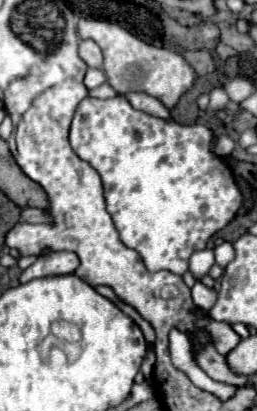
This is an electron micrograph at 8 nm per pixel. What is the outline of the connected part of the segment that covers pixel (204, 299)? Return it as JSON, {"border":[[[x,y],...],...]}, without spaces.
{"border":[[[200,280],[192,286],[192,300],[198,308],[204,308],[204,310],[210,310],[216,302],[216,292],[214,290],[208,290]]]}

